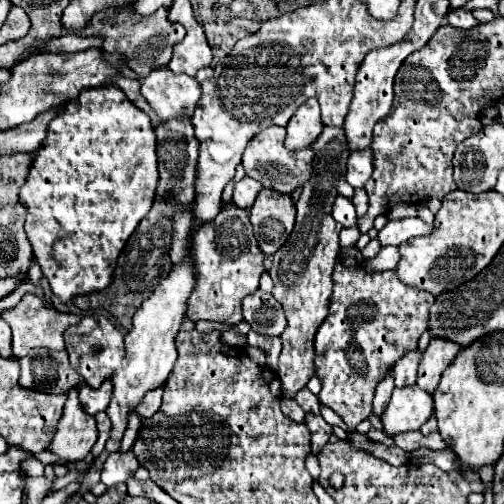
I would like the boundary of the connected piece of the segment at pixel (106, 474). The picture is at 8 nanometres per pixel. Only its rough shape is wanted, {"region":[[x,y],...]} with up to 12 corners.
{"region":[[132,451],[110,453],[102,469],[106,487],[126,481],[140,463]]}

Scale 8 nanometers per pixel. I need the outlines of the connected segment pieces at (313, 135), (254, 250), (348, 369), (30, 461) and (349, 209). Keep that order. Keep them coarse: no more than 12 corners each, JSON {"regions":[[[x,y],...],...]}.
{"regions":[[[308,99],[286,125],[284,147],[310,147],[324,125],[316,99]],[[248,211],[194,233],[190,321],[238,325],[264,255]],[[338,257],[320,403],[348,427],[418,347],[434,301]],[[35,457],[21,462],[28,477],[44,475],[44,465]],[[342,195],[332,203],[332,217],[342,227],[354,227],[354,203]]]}

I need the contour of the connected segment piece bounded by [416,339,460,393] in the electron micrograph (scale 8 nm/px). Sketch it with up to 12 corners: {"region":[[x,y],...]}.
{"region":[[432,339],[422,355],[416,385],[434,393],[460,347]]}

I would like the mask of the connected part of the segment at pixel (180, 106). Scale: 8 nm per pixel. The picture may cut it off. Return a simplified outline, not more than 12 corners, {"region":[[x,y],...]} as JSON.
{"region":[[152,71],[142,97],[162,123],[192,117],[194,77]]}

